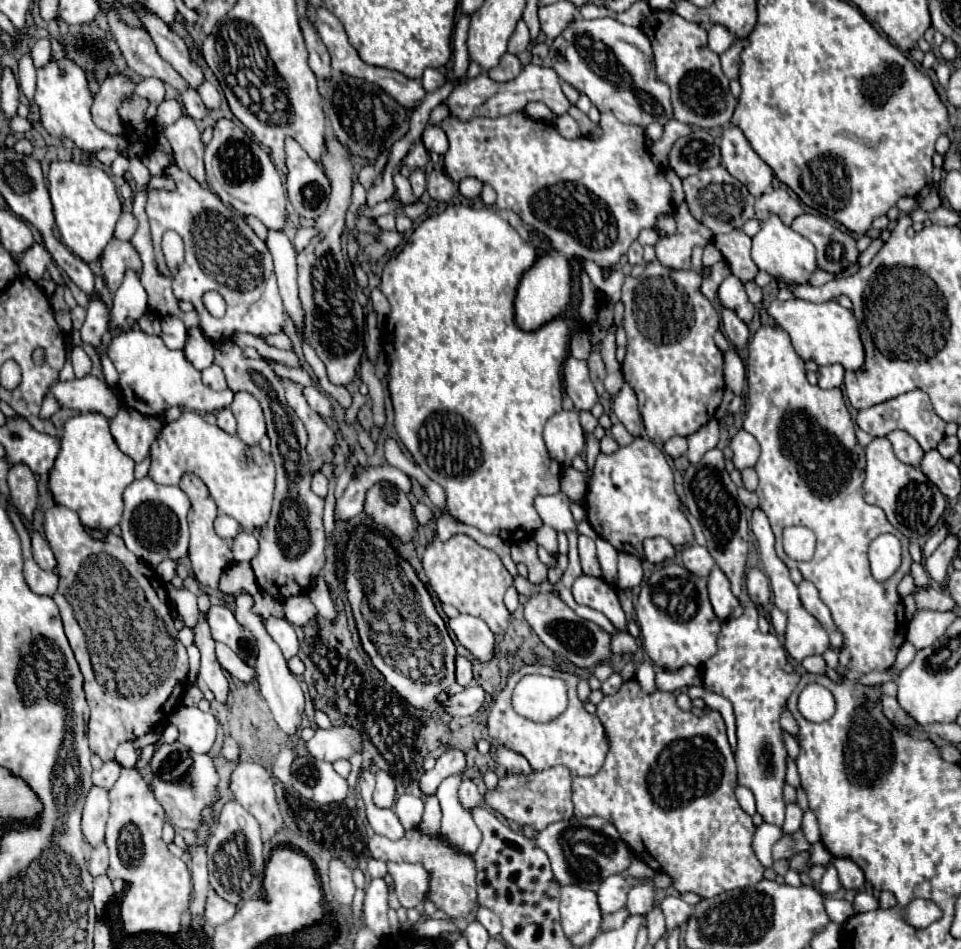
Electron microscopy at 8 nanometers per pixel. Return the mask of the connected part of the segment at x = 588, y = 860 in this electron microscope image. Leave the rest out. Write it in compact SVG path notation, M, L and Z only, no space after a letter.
M572 818L550 824L532 836L534 846L544 850L552 862L552 872L558 884L578 884L586 890L596 890L600 882L612 874L622 874L632 860L626 844L620 840L616 828L604 818Z

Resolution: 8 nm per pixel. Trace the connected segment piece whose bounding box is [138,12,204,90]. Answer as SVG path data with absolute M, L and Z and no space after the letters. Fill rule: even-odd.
M138 12L146 32L152 36L158 54L172 64L172 68L190 84L190 88L198 90L198 86L204 82L202 68L190 58L186 42L172 32L170 26L166 26L158 16L152 16L152 12Z

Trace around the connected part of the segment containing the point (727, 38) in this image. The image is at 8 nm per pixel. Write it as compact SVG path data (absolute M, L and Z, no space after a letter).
M714 24L714 26L708 28L708 48L710 48L712 52L722 54L722 52L728 50L732 44L734 44L734 38L732 38L732 34L730 34L724 26Z

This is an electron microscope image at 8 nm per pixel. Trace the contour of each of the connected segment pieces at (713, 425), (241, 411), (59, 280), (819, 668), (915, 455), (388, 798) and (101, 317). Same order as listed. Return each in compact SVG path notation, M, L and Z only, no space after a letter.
M712 418L706 426L702 426L696 434L688 436L688 454L686 458L690 460L690 464L694 462L700 462L702 454L708 452L710 448L714 448L718 444L718 434L720 434L720 428L718 428L718 420Z
M236 392L232 402L232 412L238 422L238 436L248 444L254 446L260 442L260 438L266 434L264 424L264 412L260 408L260 402L246 392Z
M36 242L30 250L26 250L20 258L18 258L18 266L20 266L20 274L28 276L34 282L42 280L42 274L48 270L52 280L56 284L66 286L62 274L56 268L56 264L52 262L52 254L46 250L46 246L42 242Z
M808 656L802 666L812 674L826 674L826 660L822 656Z
M894 430L894 432L890 432L890 434L888 434L888 440L892 442L892 446L894 446L894 452L896 452L898 460L902 460L904 464L914 466L914 468L918 468L918 466L920 466L924 450L918 446L918 442L916 442L910 434L900 432L900 430Z
M378 772L376 774L376 790L374 790L374 804L378 808L392 808L396 800L394 792L394 780L388 772Z
M92 300L88 306L86 320L80 328L80 338L94 350L100 350L102 336L106 330L108 330L108 308L102 300Z

